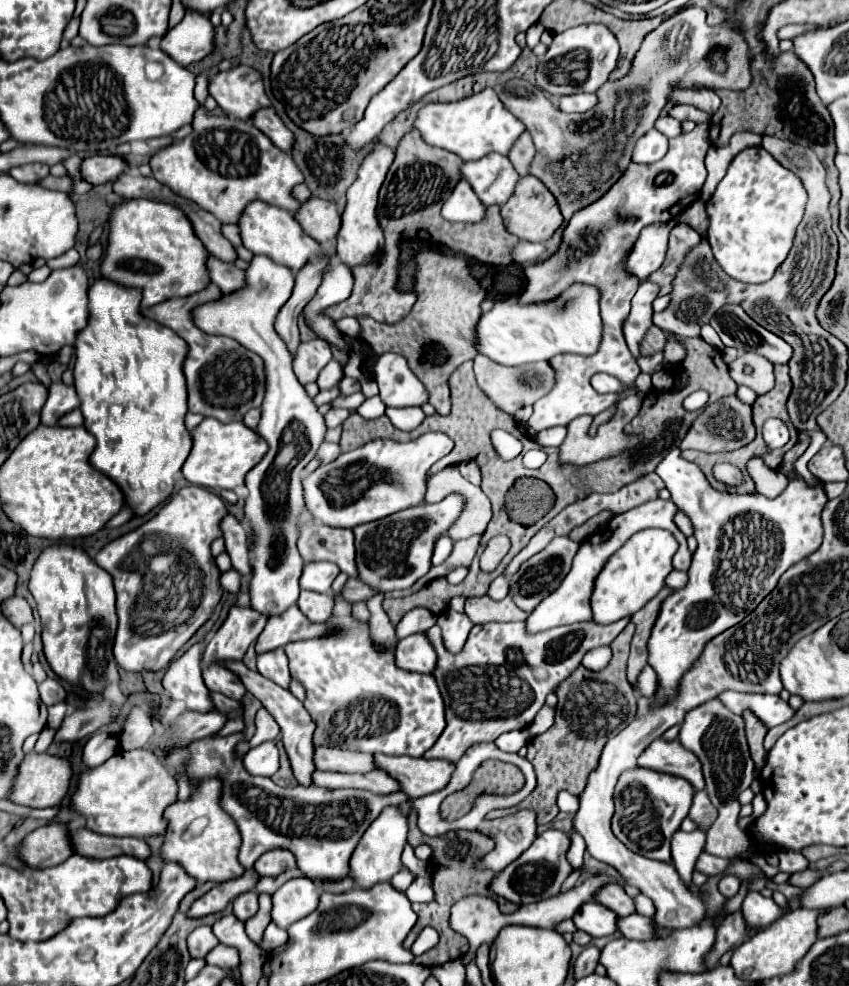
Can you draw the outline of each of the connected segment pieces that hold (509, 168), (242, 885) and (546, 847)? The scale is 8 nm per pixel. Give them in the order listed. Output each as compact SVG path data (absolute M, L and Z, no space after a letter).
M488 154L486 158L464 162L462 174L486 206L506 204L520 180L512 162L500 154Z
M246 870L246 874L242 878L234 878L230 882L216 884L208 894L204 894L202 898L198 898L192 904L192 908L188 910L186 916L190 916L190 918L204 918L208 914L222 912L234 898L238 898L240 894L252 890L258 880L260 880L260 876L254 870Z
M554 828L544 830L518 860L514 860L502 872L494 874L488 888L494 894L498 894L514 904L530 904L530 902L540 902L550 896L556 896L560 892L562 882L572 872L572 868L566 862L568 846L570 846L570 838L564 832L558 832Z

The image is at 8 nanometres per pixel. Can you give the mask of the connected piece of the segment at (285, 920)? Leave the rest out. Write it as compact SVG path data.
M292 878L272 894L272 922L288 928L318 906L320 890L308 878Z

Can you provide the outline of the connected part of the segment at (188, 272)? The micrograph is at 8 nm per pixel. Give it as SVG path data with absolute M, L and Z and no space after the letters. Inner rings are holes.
M128 200L118 208L114 208L110 216L110 240L106 258L102 262L102 276L112 278L124 286L142 288L142 308L146 310L168 298L184 298L204 290L210 284L210 274L206 264L208 258L210 252L206 250L204 242L194 234L190 218L186 218L186 214L180 208L152 200Z

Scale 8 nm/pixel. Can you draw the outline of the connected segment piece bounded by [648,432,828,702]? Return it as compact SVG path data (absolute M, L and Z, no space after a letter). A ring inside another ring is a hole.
M802 432L794 448L784 454L778 472L788 476L788 488L774 500L762 494L712 488L700 466L688 462L680 450L670 450L658 464L656 474L664 480L678 510L692 520L698 540L698 550L688 570L688 584L666 598L650 636L650 666L660 680L658 702L674 698L682 674L694 664L710 638L744 620L776 588L782 572L810 556L822 544L820 512L828 502L824 482L810 486L794 468L794 462L808 446L810 436ZM726 530L730 530L730 536ZM726 604L732 604L732 608Z

